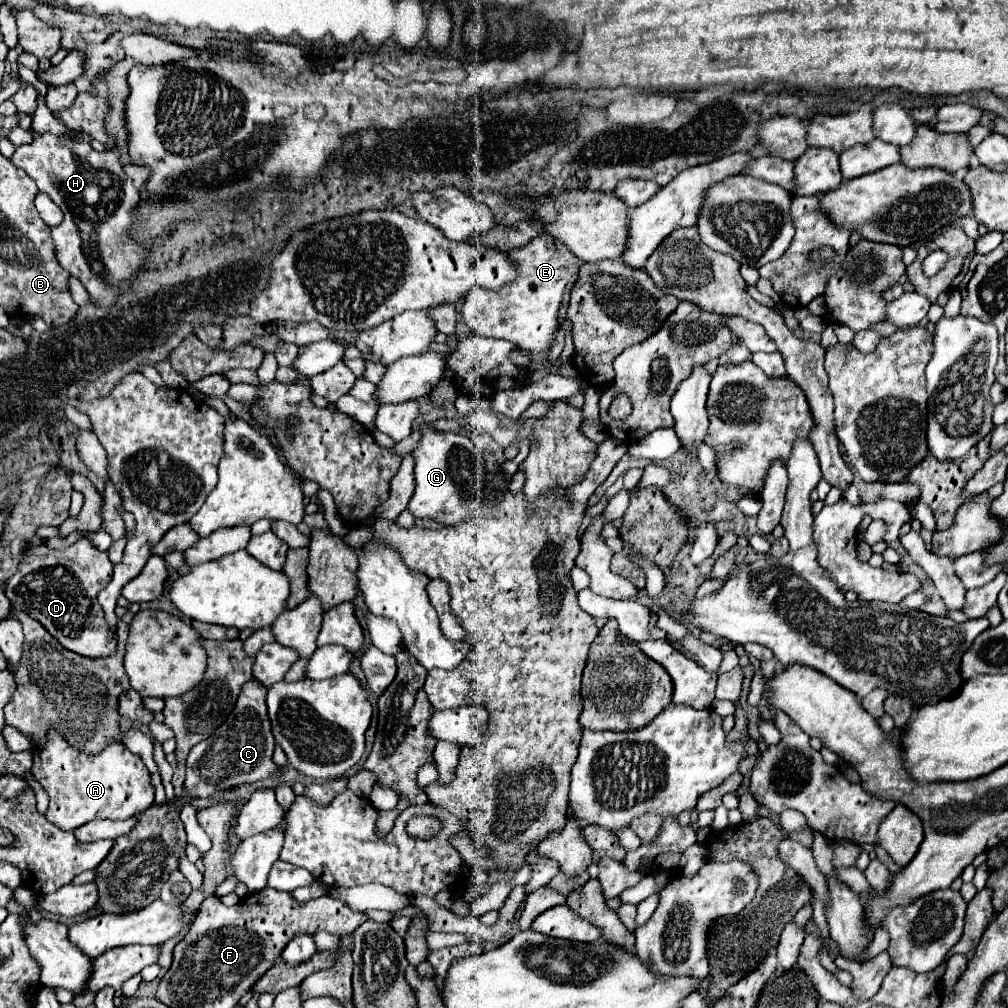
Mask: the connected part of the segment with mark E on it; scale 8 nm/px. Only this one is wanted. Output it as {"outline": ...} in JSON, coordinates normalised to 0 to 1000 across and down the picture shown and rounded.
{"outline":[[[543,231],[533,233],[521,245],[507,247],[505,257],[511,261],[513,277],[497,287],[471,283],[457,301],[457,313],[469,330],[507,338],[515,348],[523,348],[523,352],[529,354],[547,346],[551,340],[555,303],[564,277],[574,267],[574,257]]]}

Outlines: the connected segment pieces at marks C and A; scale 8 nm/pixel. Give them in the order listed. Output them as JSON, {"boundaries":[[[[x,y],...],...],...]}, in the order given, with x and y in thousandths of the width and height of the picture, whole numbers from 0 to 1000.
{"boundaries":[[[[251,674],[243,678],[233,703],[223,713],[223,717],[203,735],[195,737],[186,751],[186,775],[184,785],[193,791],[209,791],[215,785],[233,783],[237,779],[247,779],[265,771],[275,771],[279,763],[269,755],[271,749],[271,729],[263,699],[265,684],[257,682]]],[[[51,721],[47,725],[47,737],[43,743],[33,745],[33,761],[31,771],[43,779],[43,783],[49,789],[49,801],[47,801],[47,814],[51,814],[61,824],[74,824],[76,820],[92,814],[92,813],[126,813],[132,811],[152,799],[154,783],[150,779],[150,767],[140,755],[138,749],[130,747],[126,741],[122,741],[120,735],[110,735],[102,745],[88,749],[82,747],[66,737],[66,733]]]]}

